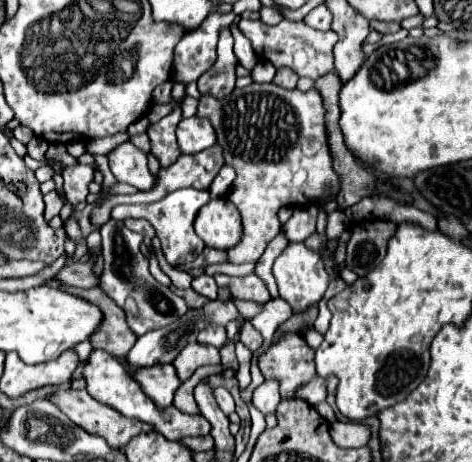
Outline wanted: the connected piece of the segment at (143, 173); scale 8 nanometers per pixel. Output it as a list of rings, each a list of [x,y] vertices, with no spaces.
[[[123,142],[107,156],[117,182],[131,184],[137,190],[149,190],[155,186],[155,176],[147,168],[147,154],[137,150],[131,142]]]

